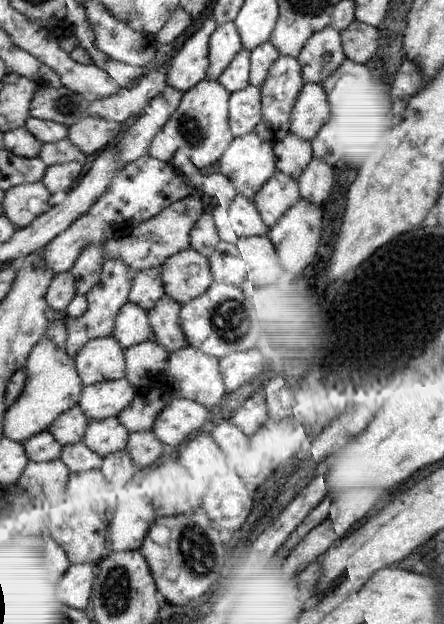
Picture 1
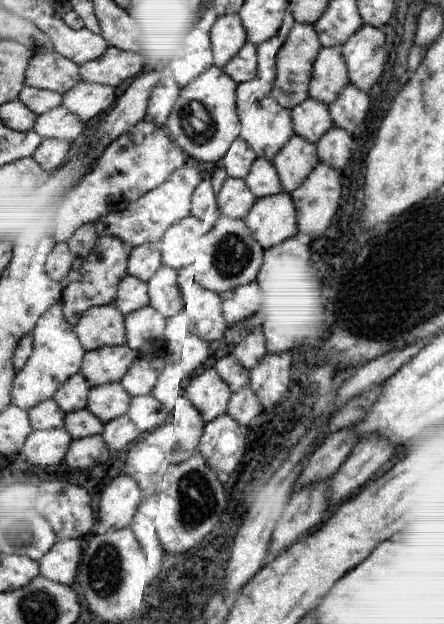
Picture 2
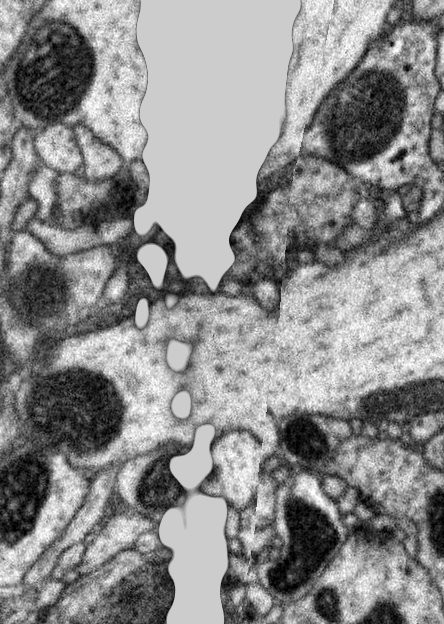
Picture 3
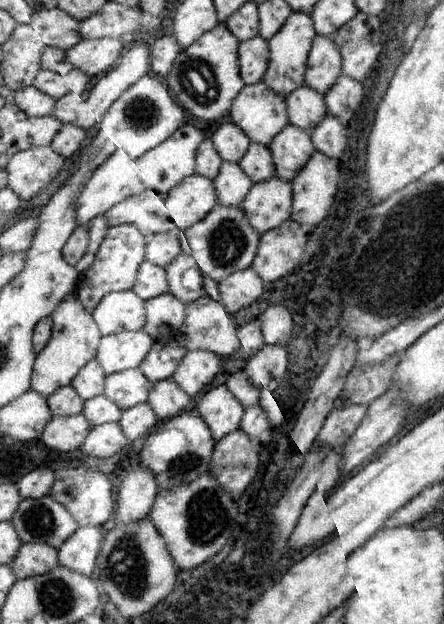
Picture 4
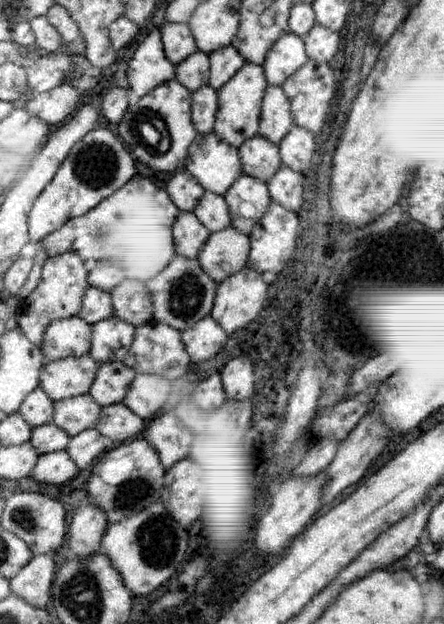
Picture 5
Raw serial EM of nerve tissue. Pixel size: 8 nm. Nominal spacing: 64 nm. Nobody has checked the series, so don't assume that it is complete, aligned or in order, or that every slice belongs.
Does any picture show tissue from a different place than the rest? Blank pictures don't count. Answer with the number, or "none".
3

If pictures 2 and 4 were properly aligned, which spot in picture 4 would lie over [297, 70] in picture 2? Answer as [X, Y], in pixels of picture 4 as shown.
[294, 54]

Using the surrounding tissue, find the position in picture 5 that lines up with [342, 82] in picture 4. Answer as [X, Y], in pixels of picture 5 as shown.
[296, 127]

